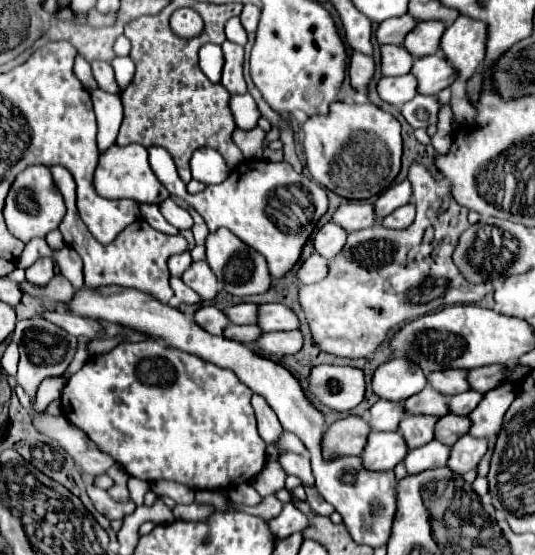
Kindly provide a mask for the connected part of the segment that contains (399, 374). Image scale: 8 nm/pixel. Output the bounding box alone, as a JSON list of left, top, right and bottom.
[372,357,426,401]

